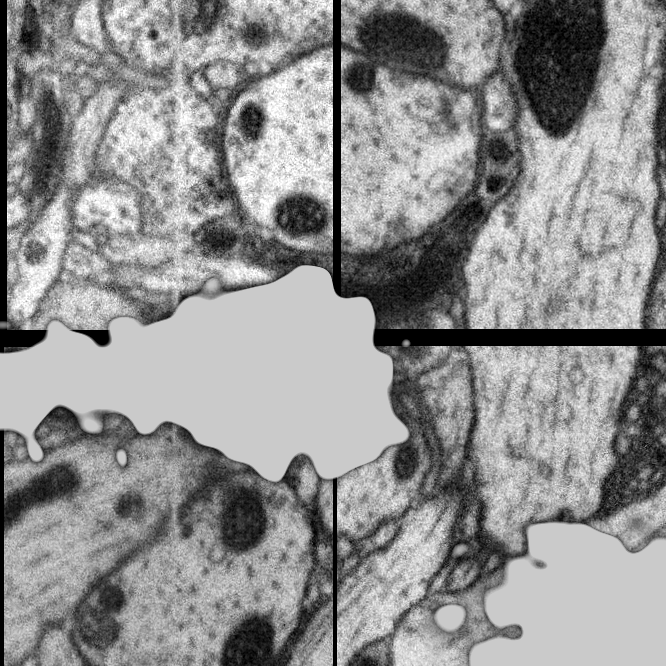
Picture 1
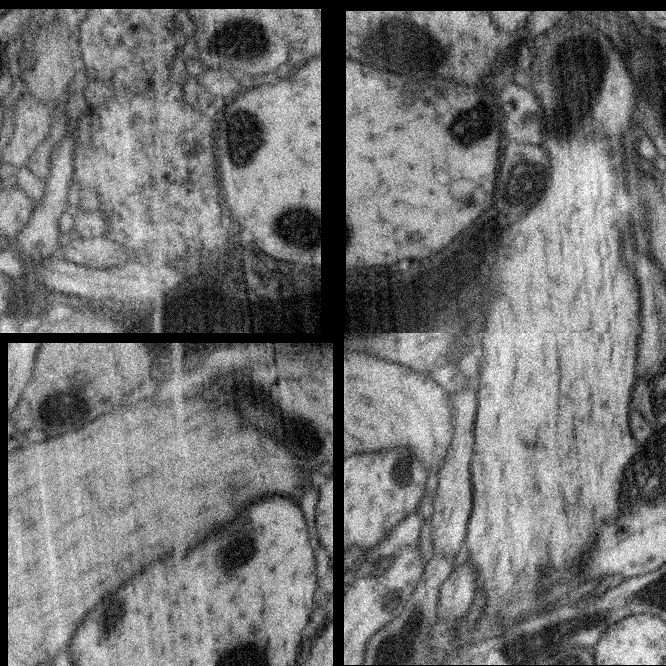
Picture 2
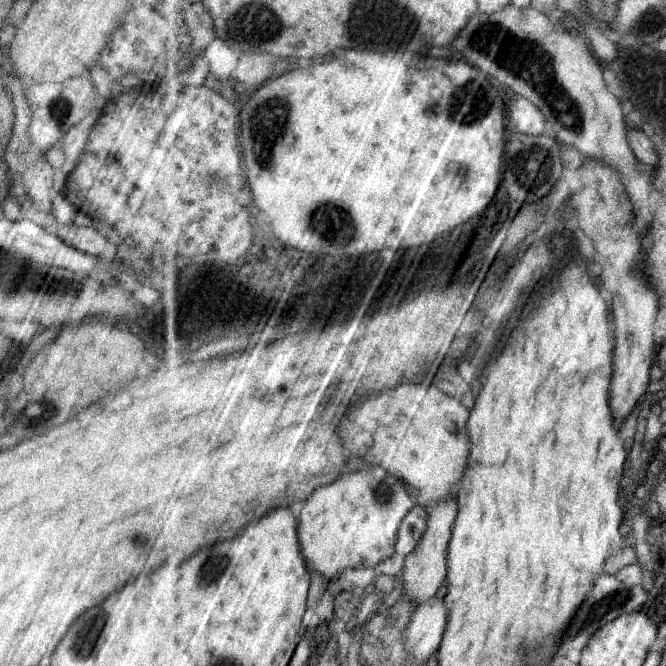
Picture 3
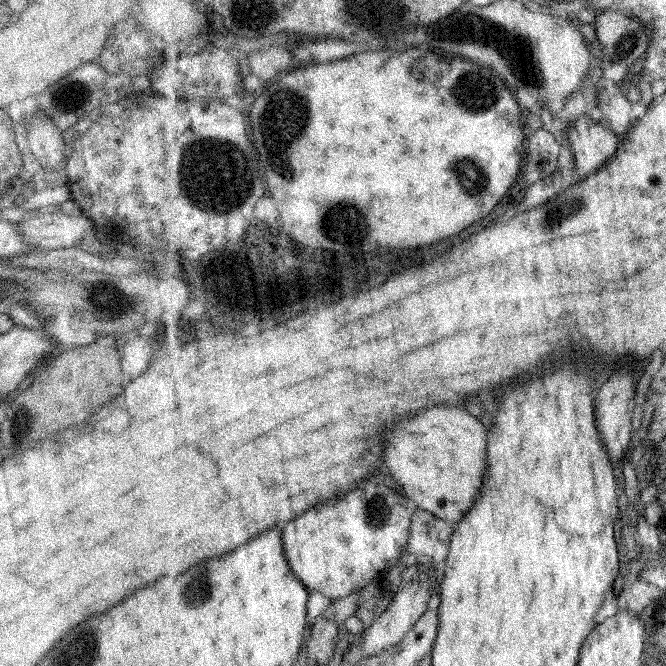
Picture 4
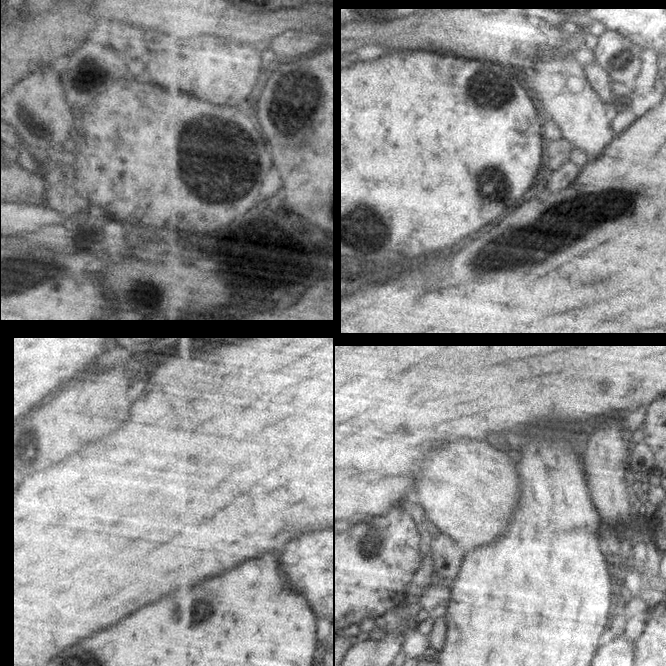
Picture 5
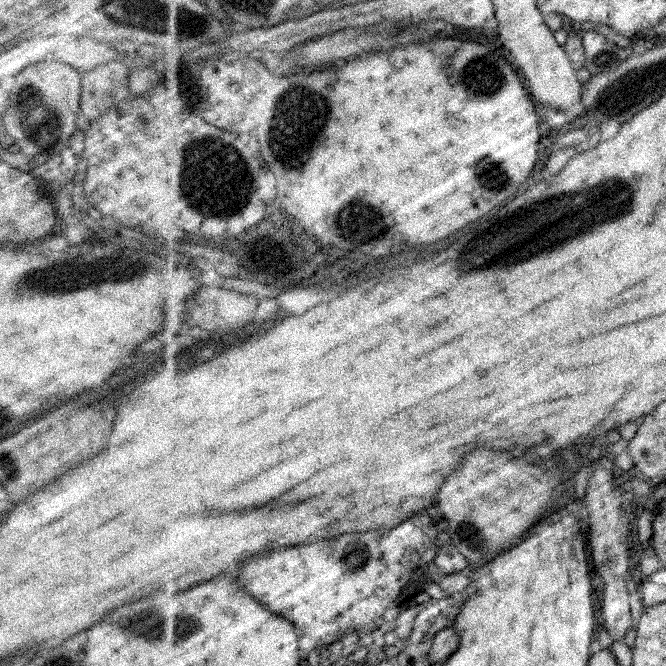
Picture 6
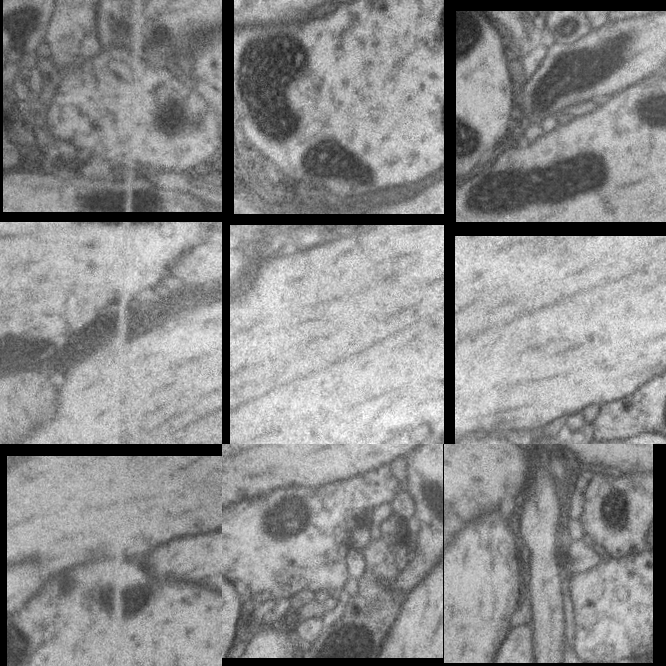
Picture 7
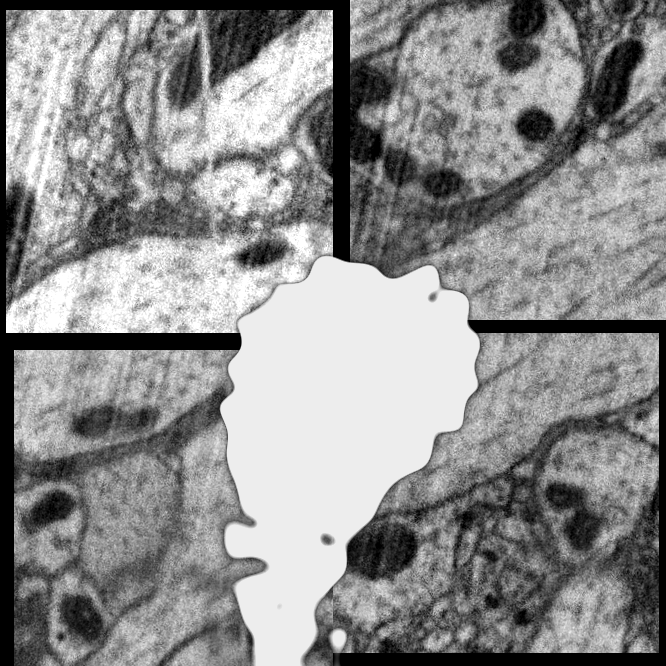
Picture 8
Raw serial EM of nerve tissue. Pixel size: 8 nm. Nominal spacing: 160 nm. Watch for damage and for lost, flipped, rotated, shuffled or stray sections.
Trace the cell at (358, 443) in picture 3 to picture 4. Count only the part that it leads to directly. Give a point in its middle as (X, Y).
(441, 459)

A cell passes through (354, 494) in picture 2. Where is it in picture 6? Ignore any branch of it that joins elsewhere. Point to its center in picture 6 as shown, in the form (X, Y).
(361, 582)

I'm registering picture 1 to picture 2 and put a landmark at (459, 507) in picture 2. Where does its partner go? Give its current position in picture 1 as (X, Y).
(451, 522)

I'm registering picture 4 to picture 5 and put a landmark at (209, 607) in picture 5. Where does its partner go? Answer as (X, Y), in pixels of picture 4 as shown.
(196, 603)

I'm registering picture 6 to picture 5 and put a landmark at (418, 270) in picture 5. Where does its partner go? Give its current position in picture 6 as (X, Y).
(410, 268)

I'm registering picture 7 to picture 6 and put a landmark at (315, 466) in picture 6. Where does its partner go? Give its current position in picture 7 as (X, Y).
(273, 421)

